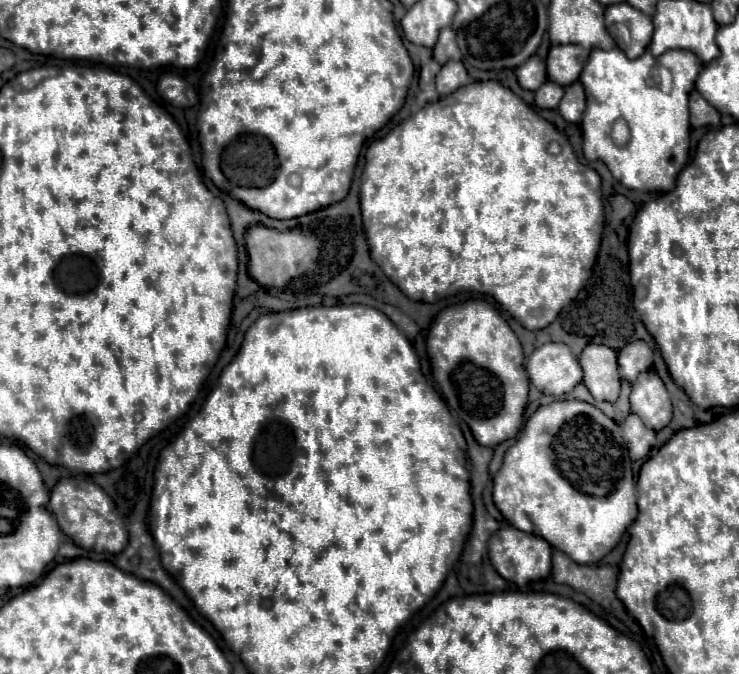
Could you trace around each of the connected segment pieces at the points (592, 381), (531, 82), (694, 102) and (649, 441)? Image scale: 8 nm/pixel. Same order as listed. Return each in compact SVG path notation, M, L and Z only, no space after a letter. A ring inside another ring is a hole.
M588 344L578 356L584 370L584 386L590 390L594 400L614 402L620 394L620 376L616 364L616 352L608 346Z
M534 54L520 68L516 68L516 76L518 76L518 82L522 88L536 90L536 88L540 88L540 84L546 82L546 64L542 58L538 58Z
M696 90L690 94L690 124L692 128L720 124L720 112L716 112L716 108L712 108Z
M630 414L624 420L622 436L624 436L624 442L628 446L628 452L630 452L632 460L646 458L650 454L652 446L654 446L654 432L648 430L636 414Z

